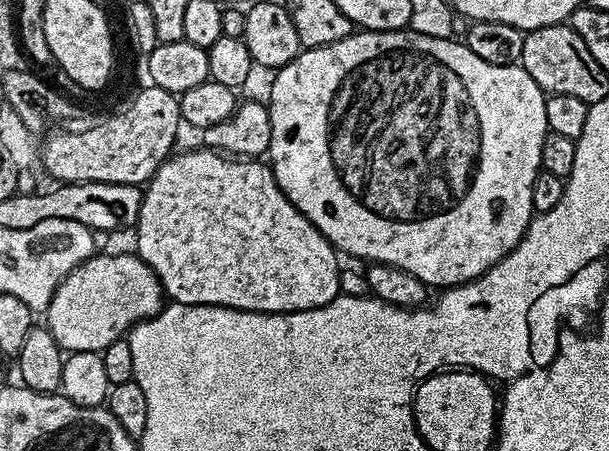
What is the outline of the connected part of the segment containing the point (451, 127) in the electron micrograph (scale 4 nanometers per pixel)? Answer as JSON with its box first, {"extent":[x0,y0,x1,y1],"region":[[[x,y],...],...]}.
{"extent":[267,29,547,289],"region":[[[362,29],[352,30],[345,41],[333,41],[333,45],[321,45],[320,47],[309,47],[300,50],[299,55],[289,65],[278,68],[274,72],[275,80],[271,83],[271,99],[267,112],[271,118],[271,150],[269,152],[269,166],[275,174],[277,185],[281,193],[285,193],[288,201],[307,218],[327,240],[336,252],[344,256],[352,255],[355,259],[367,259],[368,264],[384,263],[393,265],[405,273],[413,273],[422,283],[426,283],[428,288],[446,289],[449,287],[460,287],[463,283],[473,281],[478,275],[484,275],[494,263],[501,261],[510,251],[523,240],[523,234],[527,232],[528,225],[531,224],[535,206],[533,205],[533,185],[541,170],[541,145],[547,136],[547,118],[545,117],[545,105],[547,104],[545,92],[525,73],[522,66],[516,65],[489,65],[489,61],[481,61],[477,53],[473,53],[467,48],[466,42],[455,43],[454,38],[442,39],[441,37],[427,37],[422,33],[417,33],[410,29],[401,31],[364,31]]]}

